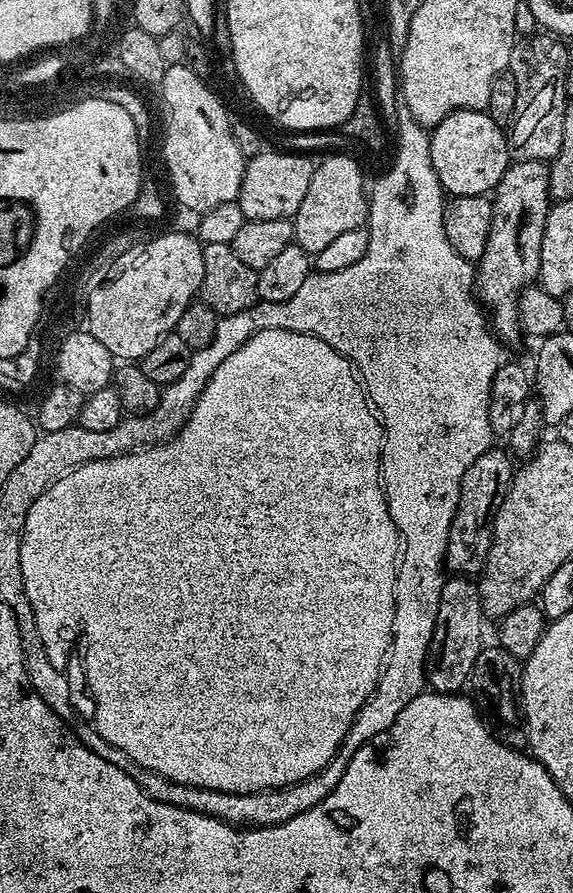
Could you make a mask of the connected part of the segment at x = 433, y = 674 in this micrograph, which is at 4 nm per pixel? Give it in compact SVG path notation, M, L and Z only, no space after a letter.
M462 574L449 577L443 586L435 634L429 648L426 680L433 691L456 694L463 689L461 687L466 680L471 679L482 646L482 622L484 615L479 583Z

